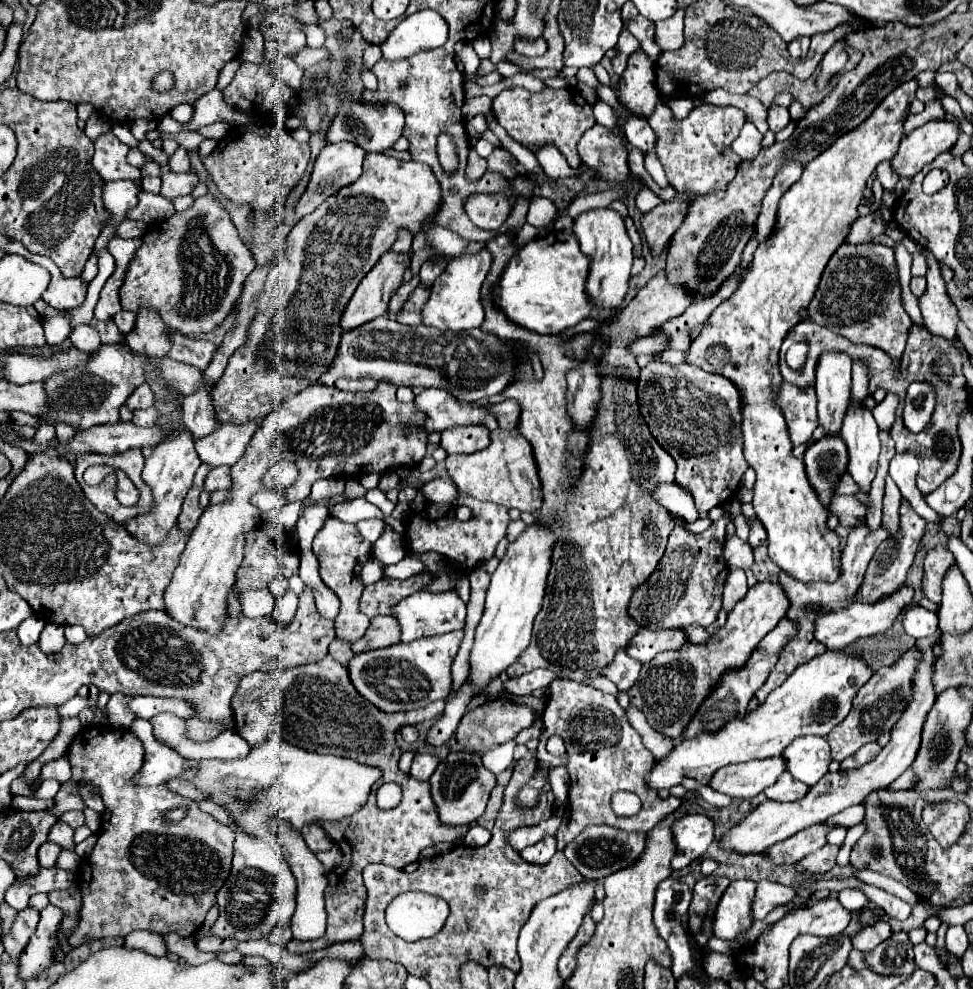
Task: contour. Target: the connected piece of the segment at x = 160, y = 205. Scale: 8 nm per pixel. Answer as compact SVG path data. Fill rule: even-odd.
M141 190L137 198L139 198L139 204L129 212L131 220L143 220L145 224L153 224L157 220L167 220L175 214L173 204L165 200L161 194L151 194Z

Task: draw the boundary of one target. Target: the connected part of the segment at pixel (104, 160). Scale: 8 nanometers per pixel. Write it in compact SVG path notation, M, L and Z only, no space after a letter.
M107 132L103 136L97 136L93 140L95 154L91 158L91 164L99 176L103 176L105 182L109 180L139 180L141 170L127 164L127 152L129 146L123 144L113 132Z

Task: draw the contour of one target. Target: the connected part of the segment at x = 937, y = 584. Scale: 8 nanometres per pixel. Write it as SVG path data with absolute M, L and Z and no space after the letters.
M933 548L925 558L925 574L923 574L923 594L939 604L941 602L941 580L945 578L945 572L949 572L949 566L955 564L953 554L945 548Z

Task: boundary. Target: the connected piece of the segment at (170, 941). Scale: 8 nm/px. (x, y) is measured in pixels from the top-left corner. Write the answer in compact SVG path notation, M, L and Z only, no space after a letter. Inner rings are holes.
M167 934L165 942L167 942L167 950L169 952L177 954L179 958L183 958L191 966L209 962L209 960L217 957L215 952L201 952L201 950L197 950L193 938L181 938L181 936L175 936L175 934Z

